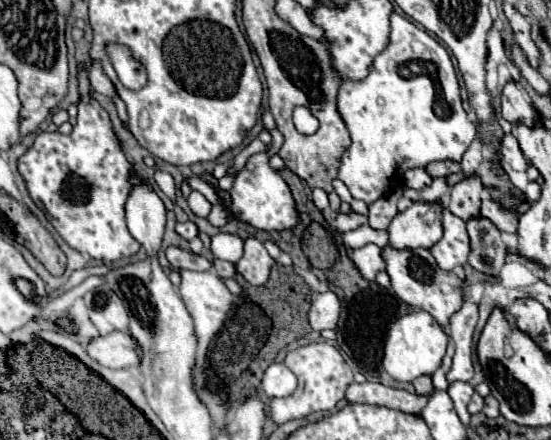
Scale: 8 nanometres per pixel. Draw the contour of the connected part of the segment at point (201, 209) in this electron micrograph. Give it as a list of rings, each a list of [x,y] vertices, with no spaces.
[[[191,191],[191,195],[189,195],[189,207],[191,207],[191,211],[195,213],[195,215],[199,215],[199,217],[207,217],[209,215],[209,211],[211,211],[211,203],[205,199],[205,195],[201,195],[199,191]]]

